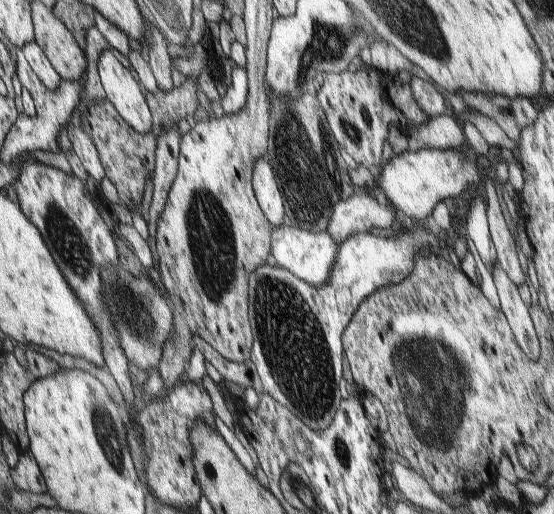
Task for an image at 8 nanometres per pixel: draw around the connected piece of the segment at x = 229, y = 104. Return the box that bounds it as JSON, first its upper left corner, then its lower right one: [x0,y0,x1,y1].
[220,65,249,116]

